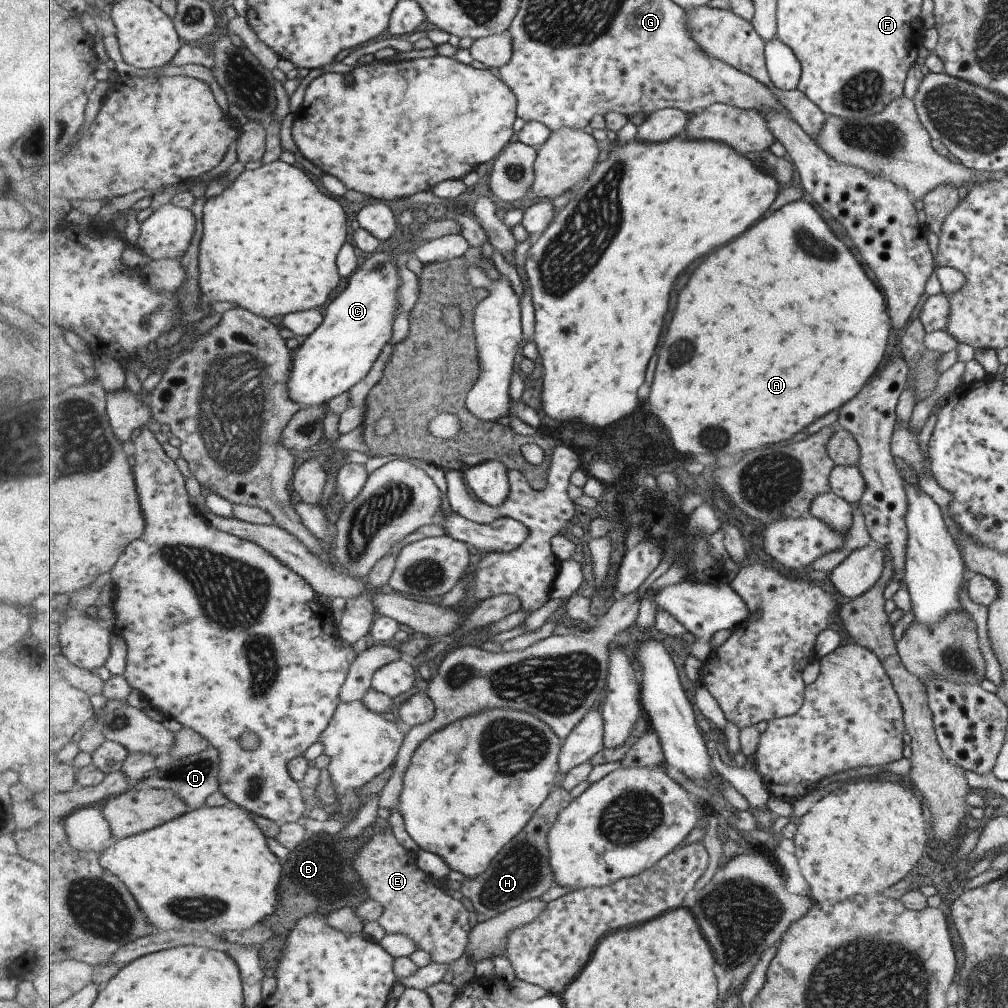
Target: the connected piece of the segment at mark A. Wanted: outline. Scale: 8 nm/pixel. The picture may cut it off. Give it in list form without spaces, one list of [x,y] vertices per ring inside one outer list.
[[[801,198],[791,202],[774,211],[761,222],[763,224],[755,224],[755,228],[751,228],[747,236],[741,236],[739,240],[727,244],[727,248],[715,252],[697,268],[689,284],[679,294],[679,302],[667,332],[667,340],[663,342],[661,356],[657,360],[659,366],[651,386],[648,408],[651,415],[655,414],[655,417],[665,424],[673,448],[687,458],[711,454],[716,460],[723,456],[735,456],[763,446],[771,446],[771,444],[787,443],[787,440],[803,432],[813,420],[849,403],[875,372],[885,352],[890,321],[882,294],[867,280],[867,276],[863,274],[861,266],[855,262],[851,252],[829,232],[825,222],[807,204],[807,200]]]

